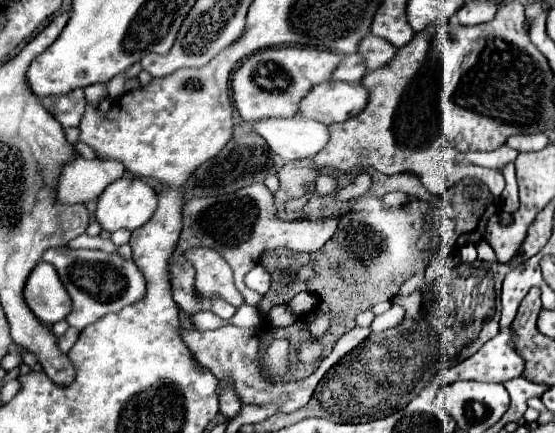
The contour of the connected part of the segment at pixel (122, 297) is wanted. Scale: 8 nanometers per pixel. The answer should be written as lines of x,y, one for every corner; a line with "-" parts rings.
56,247
48,249
42,255
42,261
54,265
64,283
68,295
72,297
74,309
66,317
70,327
82,331
90,323
98,321
106,313
114,313
130,303
136,303
146,293
146,283
142,279
142,271
134,265
132,259
124,259
120,253
106,253
106,251
90,251
90,249
70,249
70,247

